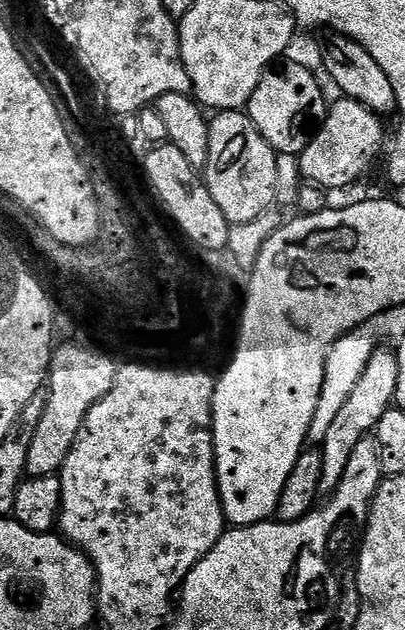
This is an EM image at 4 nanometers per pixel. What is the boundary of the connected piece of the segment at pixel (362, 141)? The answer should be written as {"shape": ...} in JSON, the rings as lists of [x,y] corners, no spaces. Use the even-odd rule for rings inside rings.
{"shape":[[[339,99],[339,102],[332,104],[327,111],[327,118],[317,131],[317,135],[305,147],[303,153],[298,154],[299,172],[304,182],[318,185],[319,188],[328,191],[334,189],[347,189],[354,181],[359,181],[371,169],[375,156],[383,149],[383,125],[380,114],[374,113],[371,109],[365,108],[361,103],[350,99]]]}

